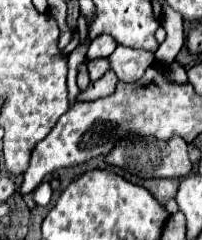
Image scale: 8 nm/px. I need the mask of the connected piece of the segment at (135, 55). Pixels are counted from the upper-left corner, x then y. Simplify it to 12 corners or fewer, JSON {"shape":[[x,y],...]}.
{"shape":[[125,45],[109,57],[119,81],[139,81],[155,61],[145,49]]}

